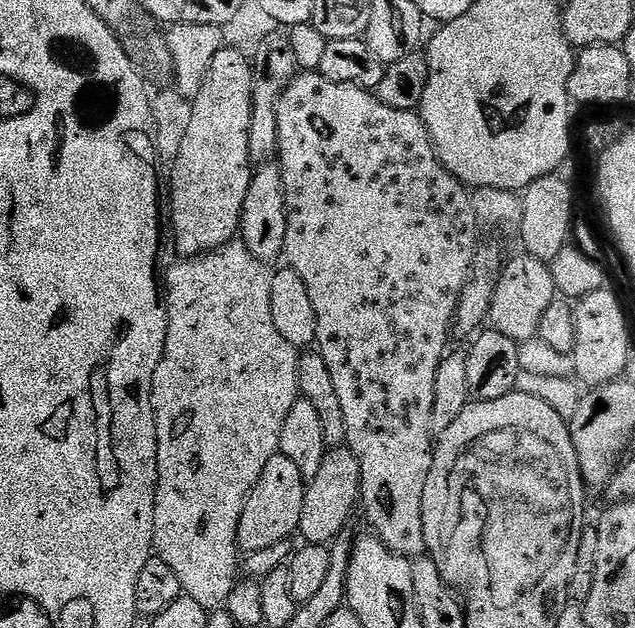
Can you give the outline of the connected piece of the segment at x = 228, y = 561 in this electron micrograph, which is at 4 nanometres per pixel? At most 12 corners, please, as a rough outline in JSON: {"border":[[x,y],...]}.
{"border":[[271,271],[164,272],[153,546],[221,609],[299,398]]}

